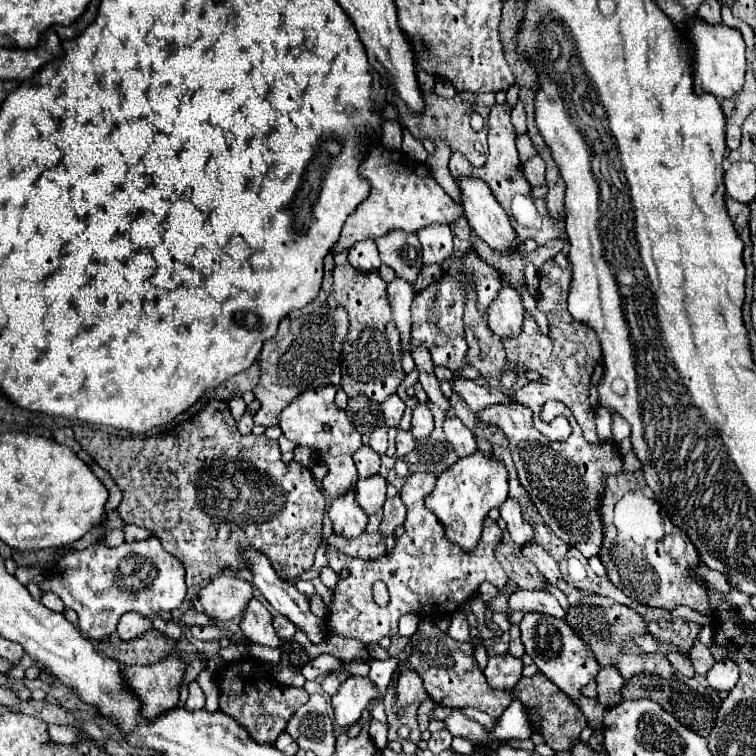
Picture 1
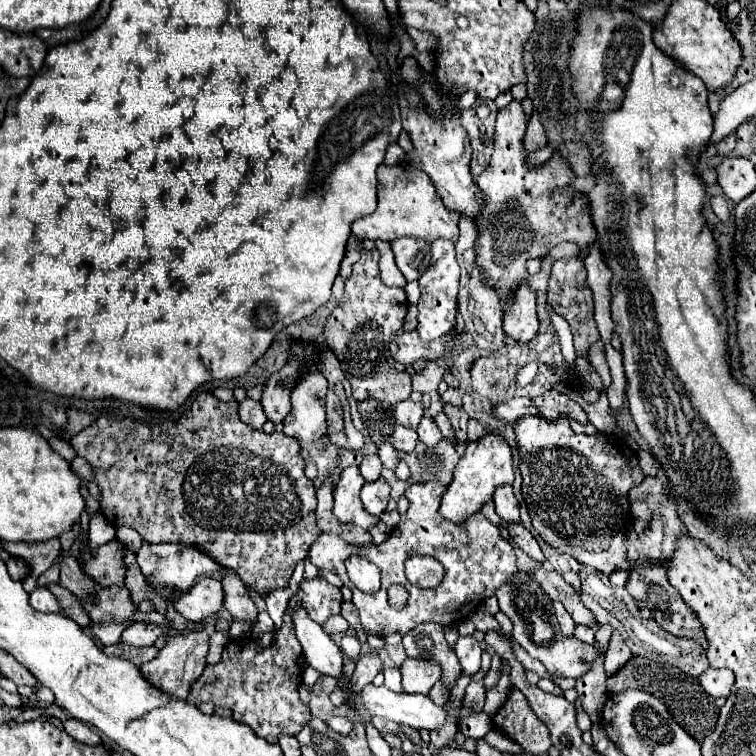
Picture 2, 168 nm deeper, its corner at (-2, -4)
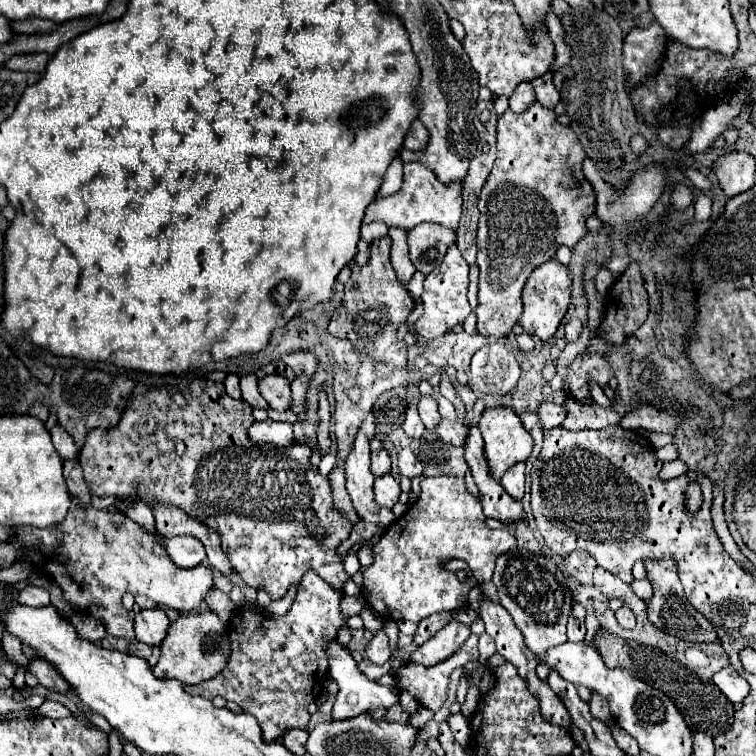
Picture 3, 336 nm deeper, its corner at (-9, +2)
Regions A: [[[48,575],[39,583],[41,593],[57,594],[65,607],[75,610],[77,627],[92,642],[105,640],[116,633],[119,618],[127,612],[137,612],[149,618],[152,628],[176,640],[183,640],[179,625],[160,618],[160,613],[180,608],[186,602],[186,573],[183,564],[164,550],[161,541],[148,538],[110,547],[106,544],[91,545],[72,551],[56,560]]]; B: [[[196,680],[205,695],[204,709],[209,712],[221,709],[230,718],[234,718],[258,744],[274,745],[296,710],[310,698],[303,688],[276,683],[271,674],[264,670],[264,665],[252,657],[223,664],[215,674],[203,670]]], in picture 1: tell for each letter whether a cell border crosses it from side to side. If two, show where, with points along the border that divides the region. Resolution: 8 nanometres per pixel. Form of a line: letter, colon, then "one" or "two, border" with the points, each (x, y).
A: one
B: two, border (212, 674), (219, 689), (219, 708)

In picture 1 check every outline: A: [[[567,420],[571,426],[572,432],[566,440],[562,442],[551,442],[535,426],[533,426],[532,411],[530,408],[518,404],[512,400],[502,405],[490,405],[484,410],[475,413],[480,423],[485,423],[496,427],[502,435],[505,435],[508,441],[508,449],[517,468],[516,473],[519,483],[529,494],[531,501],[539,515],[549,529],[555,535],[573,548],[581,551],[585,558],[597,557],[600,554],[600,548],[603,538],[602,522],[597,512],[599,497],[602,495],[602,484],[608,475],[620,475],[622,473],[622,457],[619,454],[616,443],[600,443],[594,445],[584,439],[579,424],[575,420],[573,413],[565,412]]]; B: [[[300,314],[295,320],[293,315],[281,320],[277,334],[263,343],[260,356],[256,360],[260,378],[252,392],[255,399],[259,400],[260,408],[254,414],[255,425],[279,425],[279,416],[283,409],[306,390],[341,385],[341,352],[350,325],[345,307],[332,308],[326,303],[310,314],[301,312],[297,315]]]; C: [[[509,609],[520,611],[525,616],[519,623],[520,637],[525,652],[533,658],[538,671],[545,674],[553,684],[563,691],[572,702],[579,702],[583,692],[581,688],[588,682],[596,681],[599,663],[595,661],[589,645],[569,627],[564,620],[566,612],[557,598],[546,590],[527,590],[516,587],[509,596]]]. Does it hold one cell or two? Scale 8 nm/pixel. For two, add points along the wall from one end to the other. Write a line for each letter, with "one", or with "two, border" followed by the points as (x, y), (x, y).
A: one
B: one
C: two, border (525, 613), (535, 611), (563, 619)

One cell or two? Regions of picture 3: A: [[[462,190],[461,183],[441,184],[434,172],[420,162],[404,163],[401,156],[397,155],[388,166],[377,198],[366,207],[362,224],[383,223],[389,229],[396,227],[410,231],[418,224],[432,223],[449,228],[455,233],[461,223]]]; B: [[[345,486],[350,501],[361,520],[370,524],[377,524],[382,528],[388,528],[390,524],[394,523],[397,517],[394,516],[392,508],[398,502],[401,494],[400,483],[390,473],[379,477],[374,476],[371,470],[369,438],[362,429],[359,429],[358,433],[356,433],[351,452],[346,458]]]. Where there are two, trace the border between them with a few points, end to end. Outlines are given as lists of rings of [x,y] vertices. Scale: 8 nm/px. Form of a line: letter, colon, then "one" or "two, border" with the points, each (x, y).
A: two, border (405, 163), (402, 166), (402, 186), (393, 193), (377, 196)
B: two, border (375, 477), (372, 484), (373, 499), (379, 505), (391, 509)

